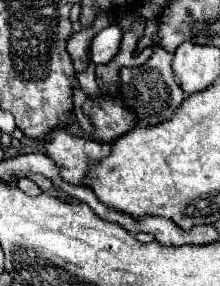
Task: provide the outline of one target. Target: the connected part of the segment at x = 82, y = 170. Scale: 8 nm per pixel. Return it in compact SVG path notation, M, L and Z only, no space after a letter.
M59 130L51 132L49 140L43 144L43 152L59 166L59 174L65 178L65 182L71 184L83 184L89 160L103 160L109 150L109 144L99 144L91 138Z

